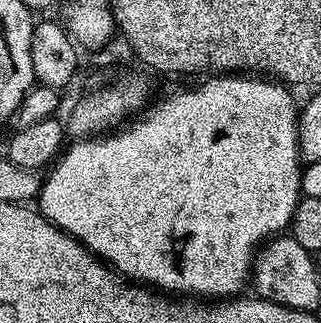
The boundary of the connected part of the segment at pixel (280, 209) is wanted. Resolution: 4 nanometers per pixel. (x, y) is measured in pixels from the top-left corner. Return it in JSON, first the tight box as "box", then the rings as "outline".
{"box":[37,72,303,300],"outline":[[[243,72],[204,77],[196,81],[199,82],[196,86],[191,86],[188,90],[175,90],[172,94],[157,99],[151,107],[148,105],[142,111],[143,118],[137,119],[136,122],[128,121],[126,123],[128,126],[124,130],[115,128],[98,136],[72,141],[62,151],[58,161],[50,167],[51,175],[42,179],[37,199],[38,213],[63,233],[70,234],[84,250],[98,256],[104,263],[111,264],[114,258],[121,257],[128,250],[128,260],[139,262],[139,274],[147,282],[160,282],[163,286],[172,286],[179,294],[196,294],[199,298],[211,298],[207,300],[230,300],[242,295],[243,285],[246,282],[248,285],[252,277],[257,251],[290,227],[303,188],[299,153],[301,110],[298,105],[295,107],[295,98],[290,94],[292,91],[279,80],[268,80],[263,76],[247,77],[251,76]]]}

